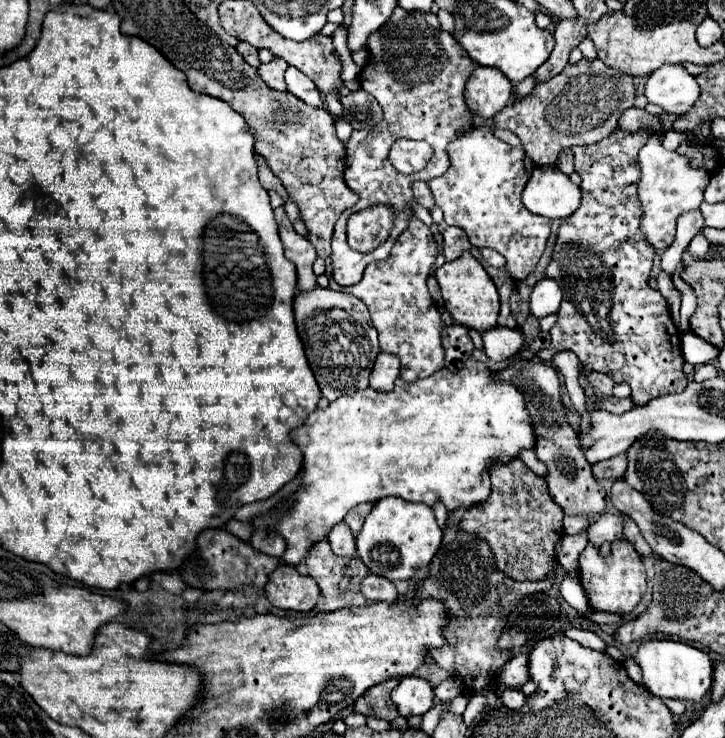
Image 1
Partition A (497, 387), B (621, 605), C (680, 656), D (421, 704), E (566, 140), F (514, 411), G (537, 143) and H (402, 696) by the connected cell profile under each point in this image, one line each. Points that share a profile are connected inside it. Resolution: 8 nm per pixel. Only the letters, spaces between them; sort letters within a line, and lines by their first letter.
A F
B
C
D H
E G

